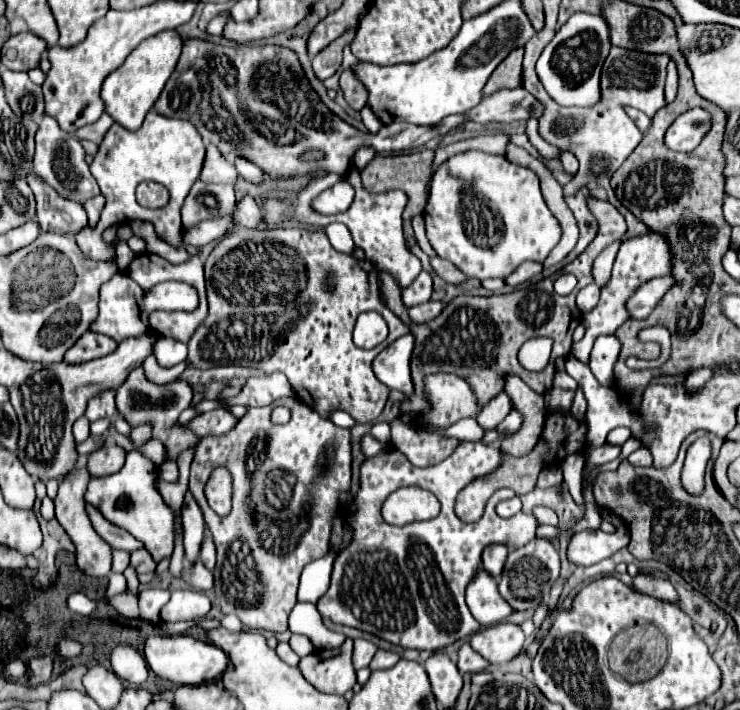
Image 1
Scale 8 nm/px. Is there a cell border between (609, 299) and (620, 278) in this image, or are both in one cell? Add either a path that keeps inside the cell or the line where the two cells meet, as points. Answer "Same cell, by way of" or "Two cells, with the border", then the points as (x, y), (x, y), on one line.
Same cell, by way of (614, 300)

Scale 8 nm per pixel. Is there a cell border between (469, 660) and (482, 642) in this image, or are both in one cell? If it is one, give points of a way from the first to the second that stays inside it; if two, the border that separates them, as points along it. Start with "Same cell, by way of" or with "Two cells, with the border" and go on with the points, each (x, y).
Two cells, with the border (469, 643), (480, 656), (488, 660), (491, 667)

